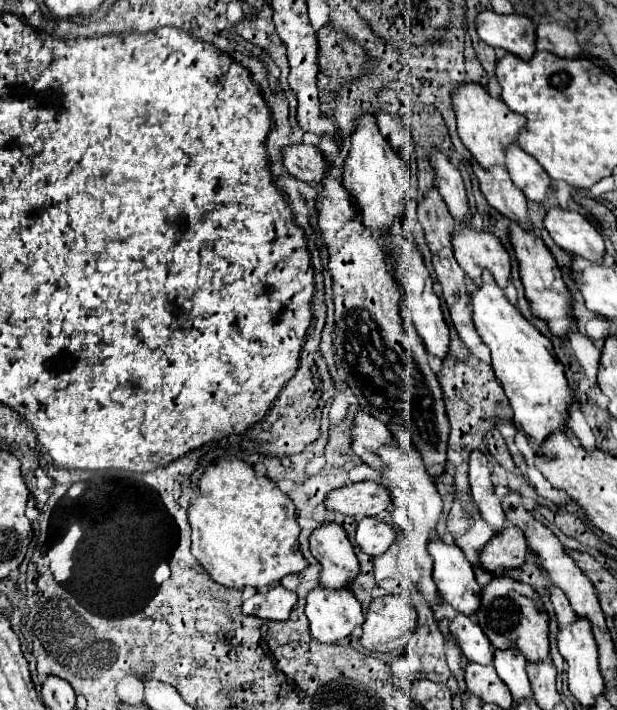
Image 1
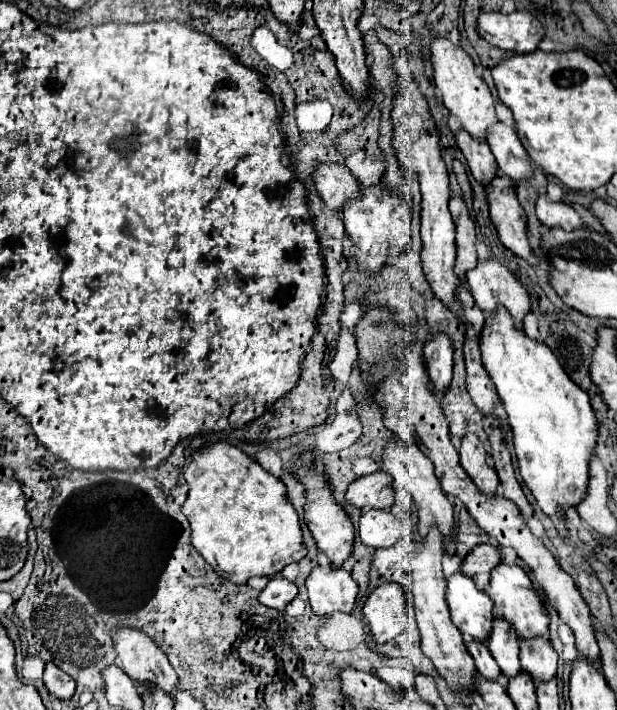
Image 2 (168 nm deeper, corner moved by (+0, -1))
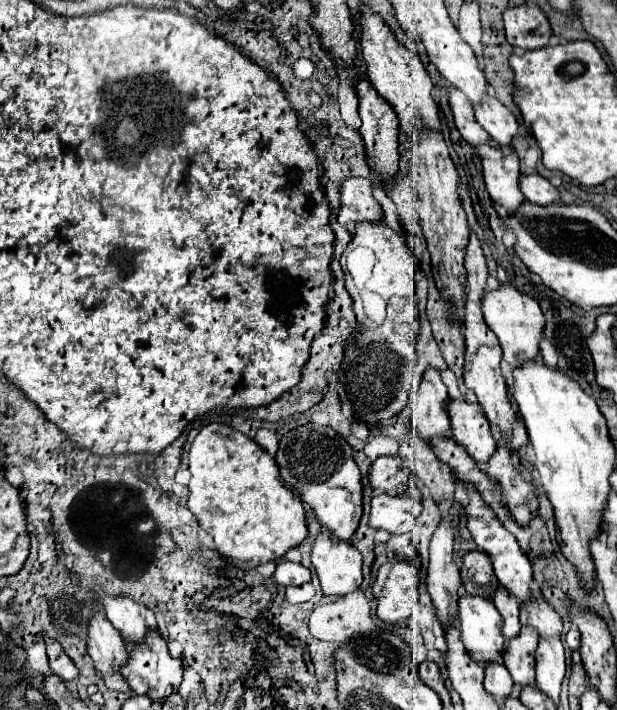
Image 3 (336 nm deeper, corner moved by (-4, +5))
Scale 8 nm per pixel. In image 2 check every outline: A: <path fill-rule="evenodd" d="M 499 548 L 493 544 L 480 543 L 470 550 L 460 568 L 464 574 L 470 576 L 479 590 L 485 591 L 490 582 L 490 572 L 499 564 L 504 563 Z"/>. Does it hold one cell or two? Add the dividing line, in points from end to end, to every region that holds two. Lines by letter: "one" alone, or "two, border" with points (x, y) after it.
A: one

